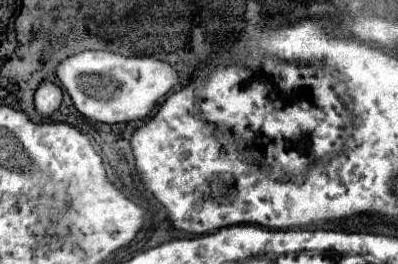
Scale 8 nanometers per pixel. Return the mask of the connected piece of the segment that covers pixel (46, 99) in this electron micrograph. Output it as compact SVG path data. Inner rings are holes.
M41 83L35 93L35 111L41 117L53 115L61 105L61 89L55 83Z

